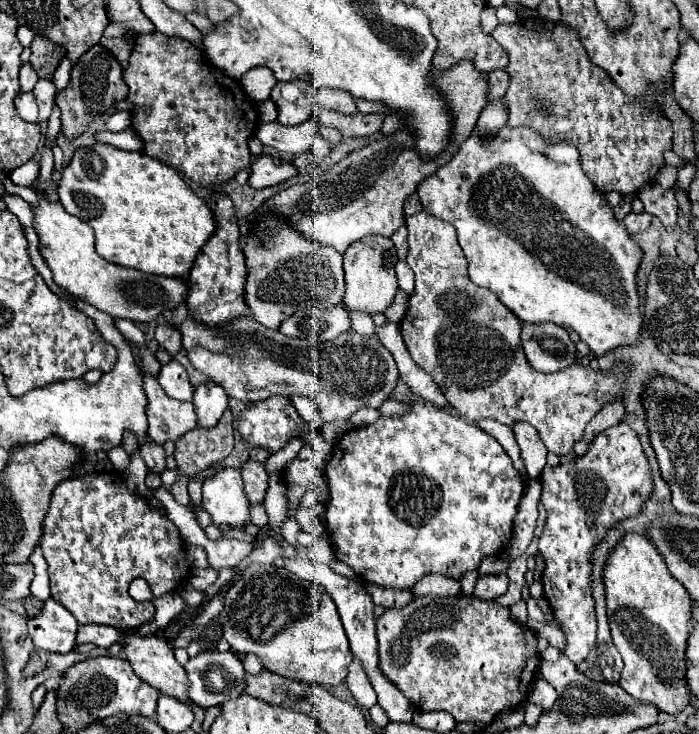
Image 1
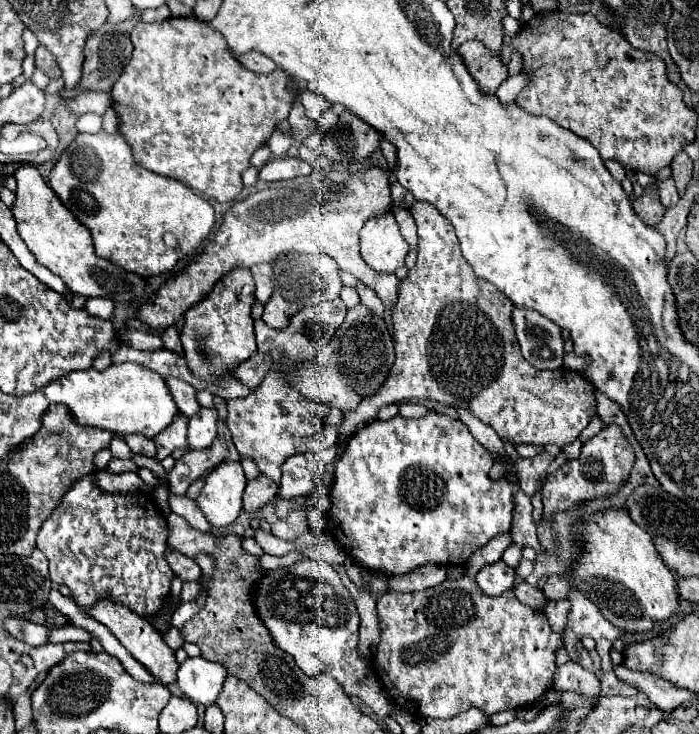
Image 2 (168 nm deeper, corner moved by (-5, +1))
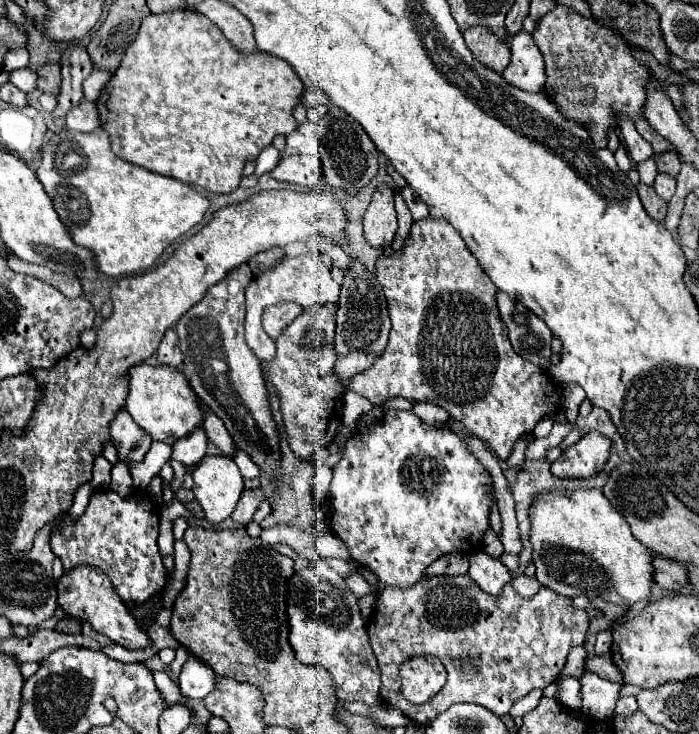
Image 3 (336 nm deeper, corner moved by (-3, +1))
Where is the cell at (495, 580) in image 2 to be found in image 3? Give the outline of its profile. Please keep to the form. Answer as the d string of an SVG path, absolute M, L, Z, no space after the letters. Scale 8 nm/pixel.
M477 551L471 555L471 567L469 567L471 579L489 595L497 595L503 585L511 581L509 569L495 557Z

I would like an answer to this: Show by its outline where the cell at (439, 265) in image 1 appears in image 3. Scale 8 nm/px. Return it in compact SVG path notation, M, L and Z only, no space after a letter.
M435 217L415 221L403 251L379 255L375 269L379 285L387 297L393 327L383 355L379 355L367 371L353 375L349 379L349 389L361 393L373 405L381 405L393 397L403 397L413 403L435 403L443 407L449 417L465 423L473 435L489 443L495 455L503 461L509 457L513 443L529 435L539 419L561 411L561 385L543 373L541 367L527 363L513 351L507 327L501 323L497 311L497 287L479 267L479 261L471 255L459 231L447 221Z

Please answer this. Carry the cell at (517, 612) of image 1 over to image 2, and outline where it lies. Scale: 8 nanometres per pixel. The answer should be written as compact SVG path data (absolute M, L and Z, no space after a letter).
M521 583L521 585L517 585L513 591L515 591L515 597L517 597L523 605L527 605L527 607L531 607L531 609L535 609L535 611L543 611L543 609L547 607L547 601L545 601L543 591L531 587L529 583Z

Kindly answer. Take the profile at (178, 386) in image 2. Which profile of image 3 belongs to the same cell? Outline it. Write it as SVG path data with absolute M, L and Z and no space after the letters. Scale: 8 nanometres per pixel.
M203 405L203 413L205 413L203 429L205 429L209 441L215 443L215 445L221 449L223 455L227 455L227 457L235 457L235 449L237 449L237 447L235 447L235 443L233 443L229 431L225 429L223 421L221 421L215 413L211 413L207 405Z

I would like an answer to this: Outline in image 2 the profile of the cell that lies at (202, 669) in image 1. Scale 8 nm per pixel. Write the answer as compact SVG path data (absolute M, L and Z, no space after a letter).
M189 657L177 671L177 685L193 703L209 707L217 701L227 675L229 673L223 663L207 661L203 657Z

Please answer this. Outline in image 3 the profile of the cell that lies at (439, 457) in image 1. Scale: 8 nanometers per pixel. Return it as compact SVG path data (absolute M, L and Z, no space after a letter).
M393 409L393 411L387 411L385 417L383 417L383 421L377 423L373 429L369 429L365 433L359 433L353 439L349 439L347 445L345 445L343 459L333 467L333 481L331 481L331 507L333 507L331 531L345 543L345 547L351 553L351 557L357 563L365 565L367 569L371 569L385 587L411 587L411 585L415 585L425 575L425 569L435 559L439 559L441 555L447 555L451 551L475 553L481 547L481 537L483 537L485 529L489 527L489 505L491 505L491 497L485 491L485 485L487 483L491 483L491 475L467 451L467 445L457 435L451 435L451 431L447 427L423 429L421 427L421 419L413 411L397 411L397 409Z

